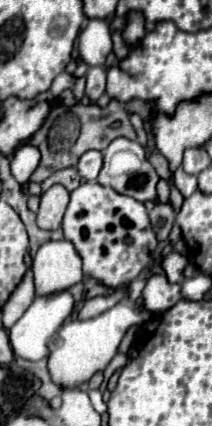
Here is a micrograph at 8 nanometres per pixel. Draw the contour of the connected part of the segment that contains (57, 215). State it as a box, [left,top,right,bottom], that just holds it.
[38,184,70,230]

